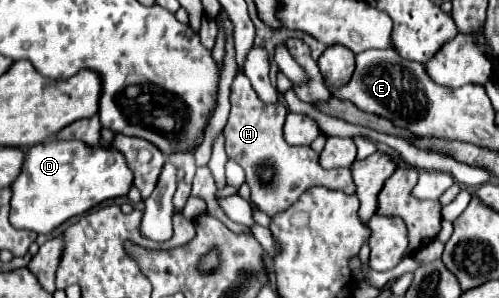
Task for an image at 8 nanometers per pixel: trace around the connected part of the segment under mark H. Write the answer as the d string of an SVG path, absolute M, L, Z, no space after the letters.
M237 73L231 85L231 113L223 129L227 157L237 161L247 175L247 185L251 187L251 199L257 207L273 217L275 213L287 211L299 197L313 185L323 185L329 189L355 195L355 183L351 177L351 167L345 169L323 169L319 167L319 155L311 147L289 145L283 137L283 121L287 117L287 107L283 103L263 103L247 81L245 73Z

